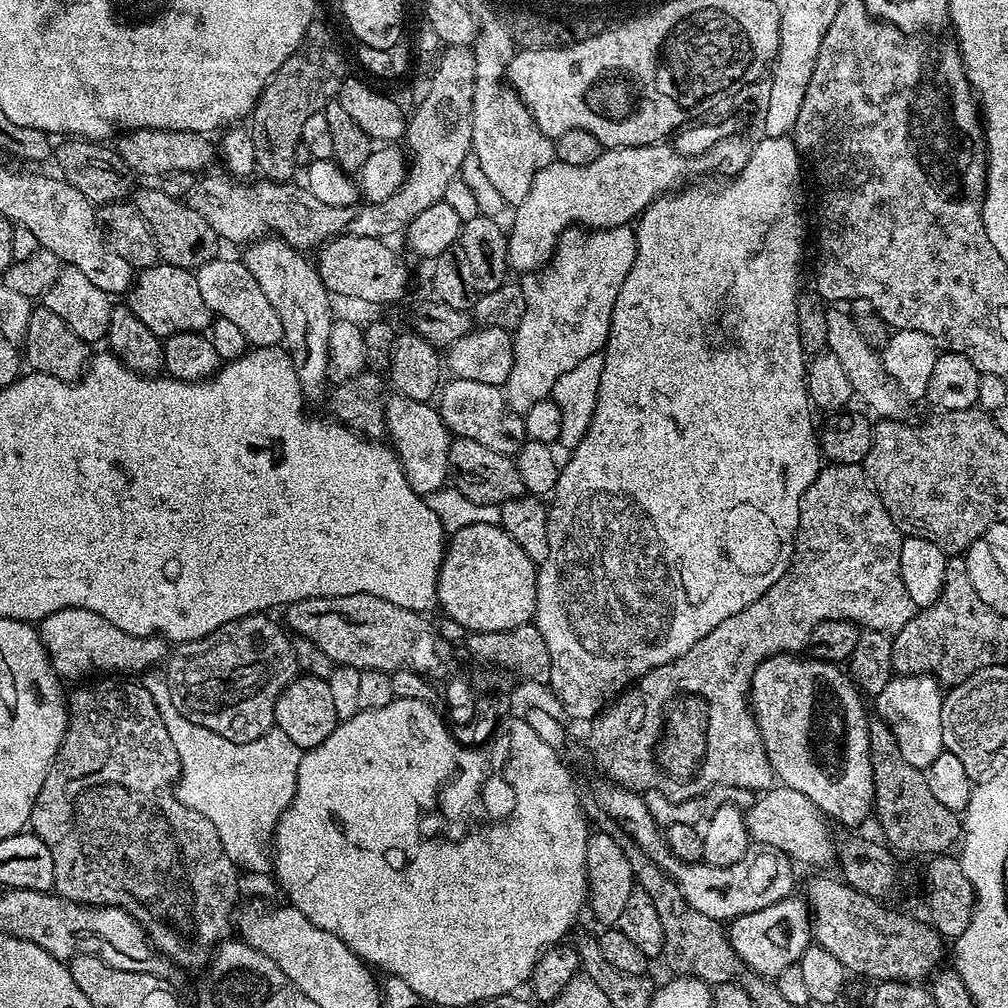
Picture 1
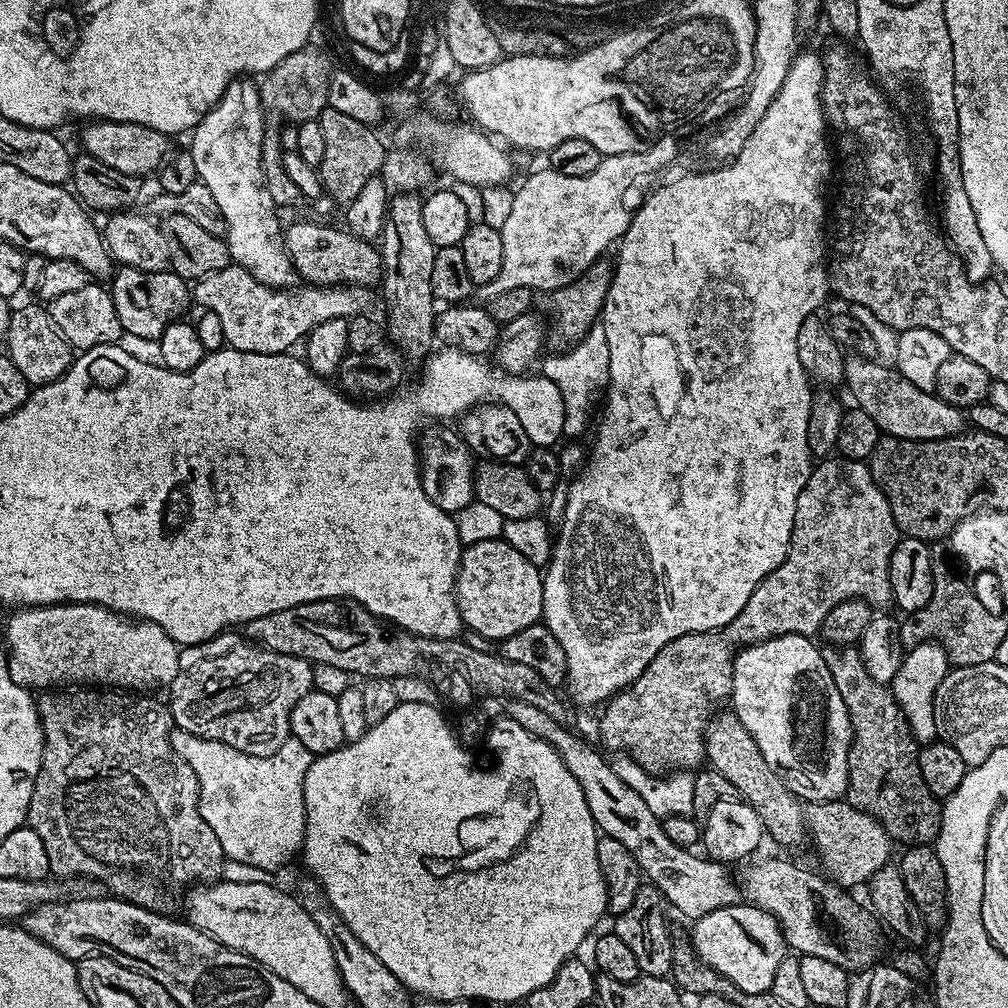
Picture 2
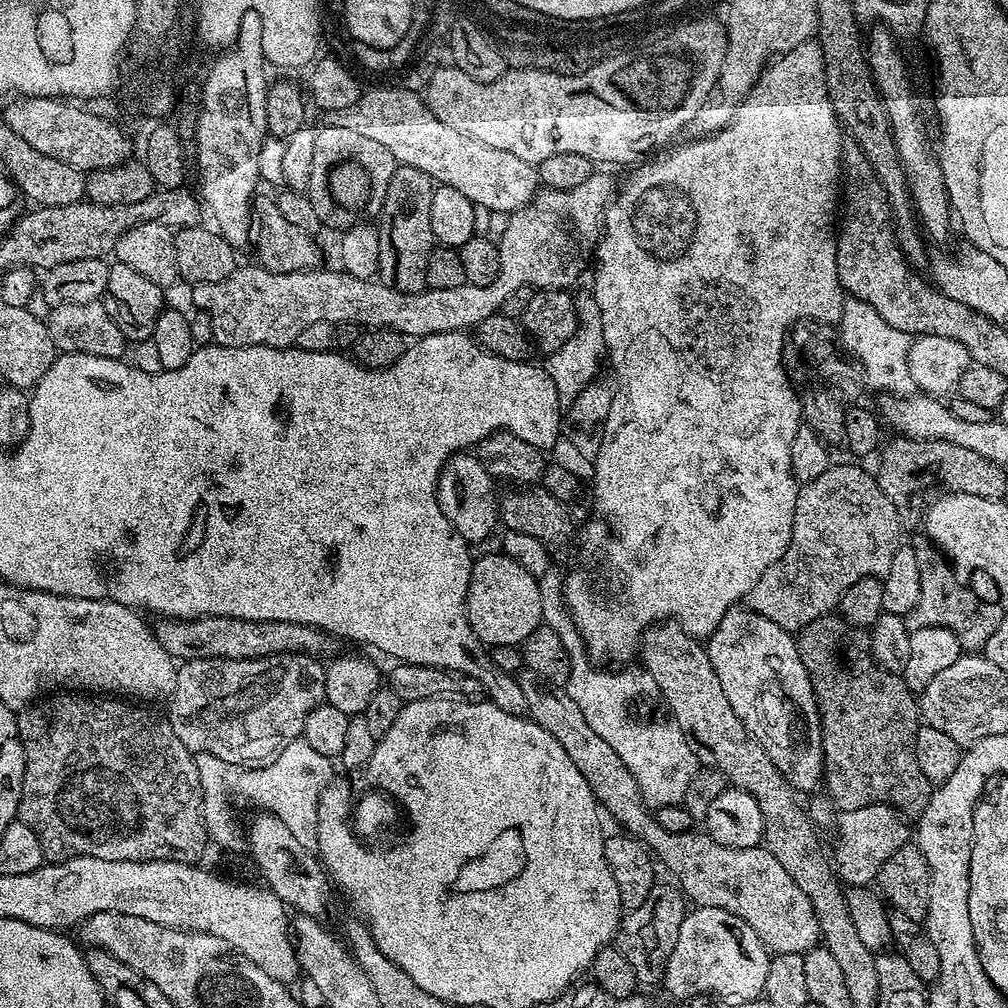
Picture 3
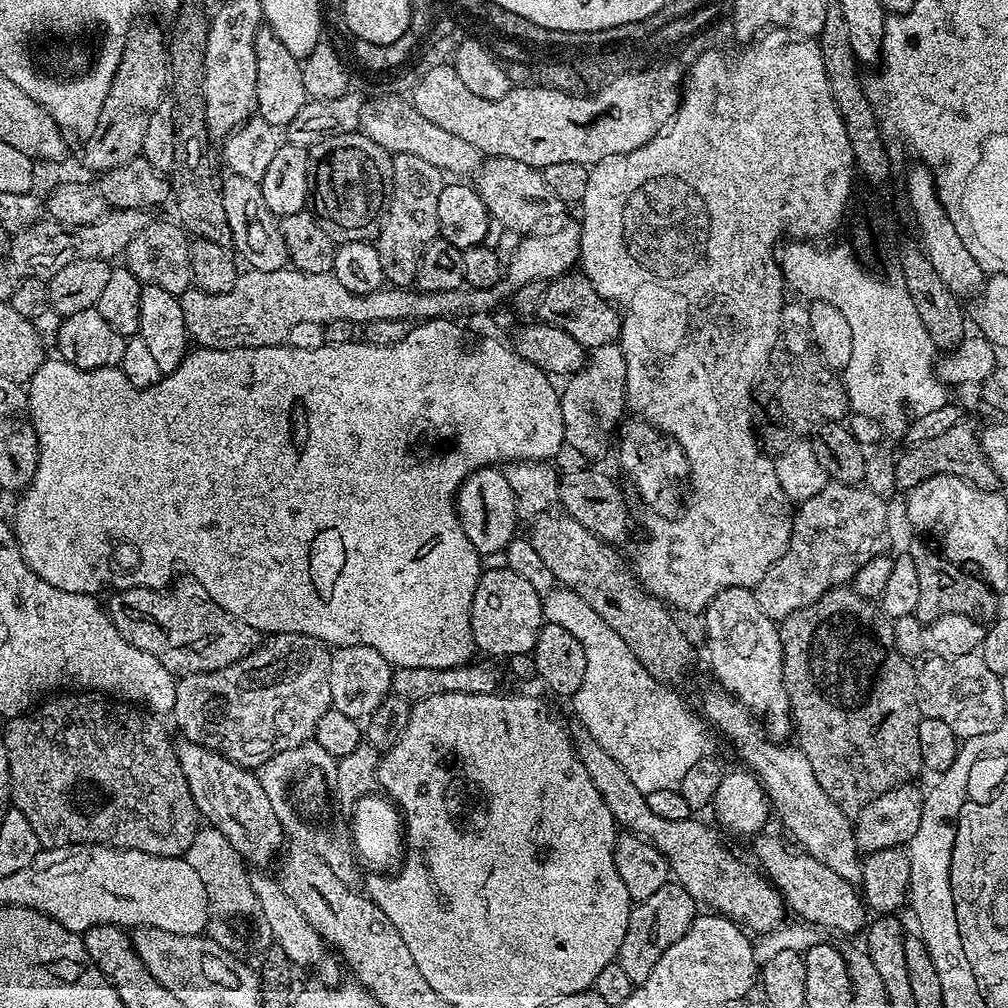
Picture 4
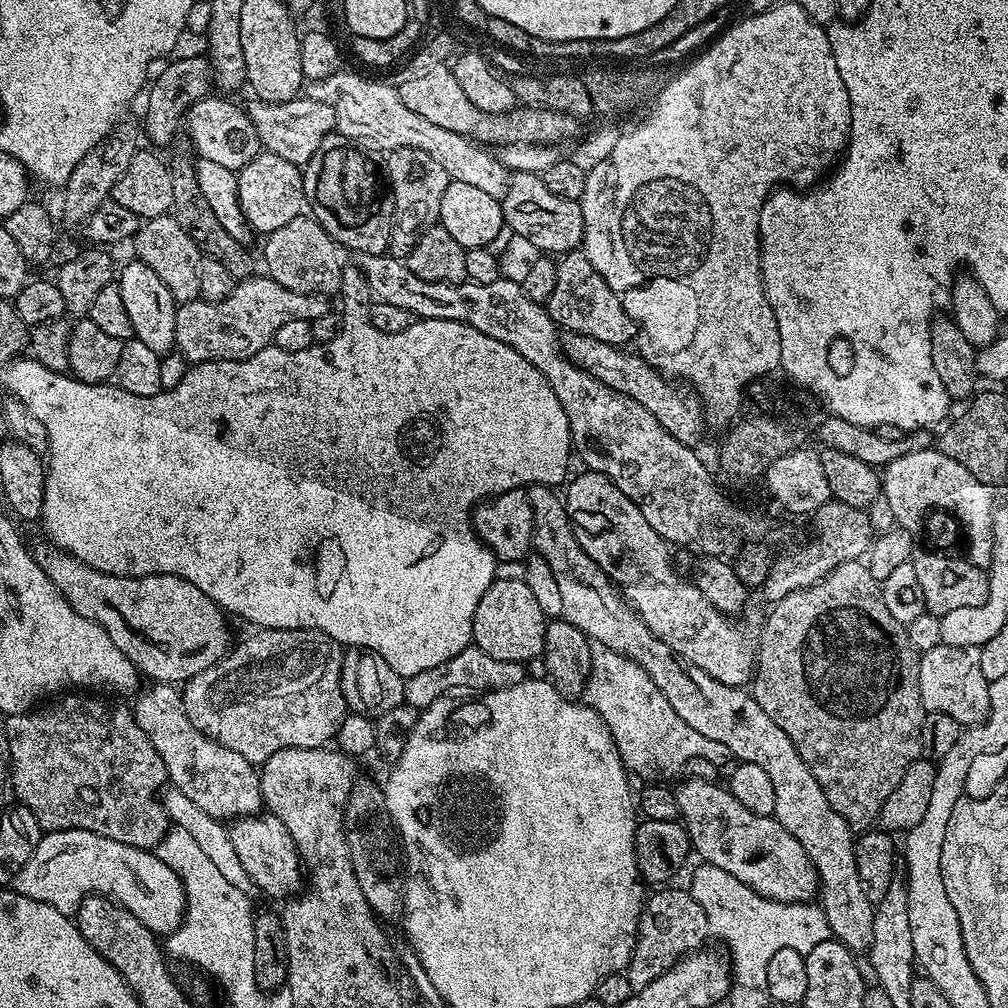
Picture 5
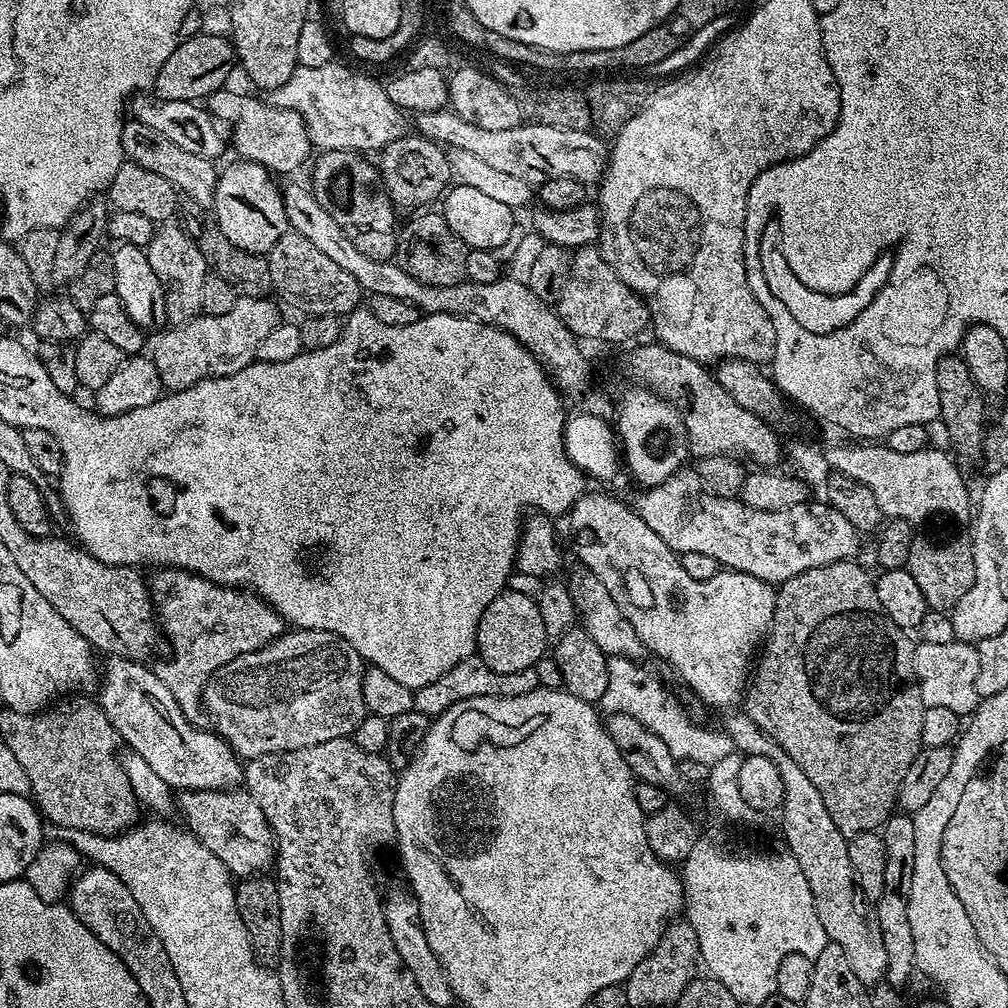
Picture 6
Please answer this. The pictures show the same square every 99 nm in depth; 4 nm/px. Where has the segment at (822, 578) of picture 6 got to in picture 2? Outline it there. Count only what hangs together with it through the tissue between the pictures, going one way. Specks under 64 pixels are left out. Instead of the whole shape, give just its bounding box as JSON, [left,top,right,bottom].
[824,646,941,845]

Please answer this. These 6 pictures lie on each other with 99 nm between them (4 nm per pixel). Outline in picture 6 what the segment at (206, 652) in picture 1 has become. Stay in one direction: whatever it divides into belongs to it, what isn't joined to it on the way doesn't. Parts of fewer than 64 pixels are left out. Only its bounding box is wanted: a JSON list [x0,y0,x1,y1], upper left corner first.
[204,628,366,761]

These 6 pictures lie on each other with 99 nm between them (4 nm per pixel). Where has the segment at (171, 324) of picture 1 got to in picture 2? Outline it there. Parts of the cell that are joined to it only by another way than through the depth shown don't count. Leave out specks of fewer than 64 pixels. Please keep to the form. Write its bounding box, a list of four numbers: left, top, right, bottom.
[110,267,190,341]

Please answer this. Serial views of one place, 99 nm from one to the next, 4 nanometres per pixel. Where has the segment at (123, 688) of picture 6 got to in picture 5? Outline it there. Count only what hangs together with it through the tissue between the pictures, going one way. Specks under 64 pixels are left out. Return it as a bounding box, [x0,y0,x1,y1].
[134,682,264,822]

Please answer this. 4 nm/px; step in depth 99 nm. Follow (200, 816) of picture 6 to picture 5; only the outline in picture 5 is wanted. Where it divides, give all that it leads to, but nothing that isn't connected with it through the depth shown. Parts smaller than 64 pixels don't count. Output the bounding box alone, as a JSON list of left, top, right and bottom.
[230,814,302,902]

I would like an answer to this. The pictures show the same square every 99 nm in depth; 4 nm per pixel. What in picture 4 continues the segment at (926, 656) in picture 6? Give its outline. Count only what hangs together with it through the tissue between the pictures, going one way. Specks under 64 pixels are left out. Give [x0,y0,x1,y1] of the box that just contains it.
[916,652,1006,740]

